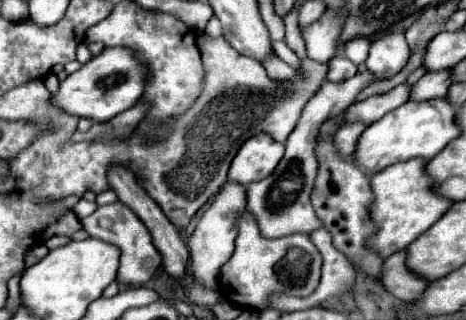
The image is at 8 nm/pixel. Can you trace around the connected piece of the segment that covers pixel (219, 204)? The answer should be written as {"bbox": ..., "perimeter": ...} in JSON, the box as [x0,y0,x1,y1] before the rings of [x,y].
{"bbox":[188,182,246,290],"perimeter":[[[226,182],[210,208],[202,214],[202,218],[196,224],[196,230],[188,238],[188,248],[190,248],[190,272],[198,284],[204,288],[216,290],[218,288],[218,278],[220,278],[220,268],[230,260],[234,252],[234,240],[236,240],[236,222],[240,214],[246,210],[246,188],[236,184],[236,182]]]}

